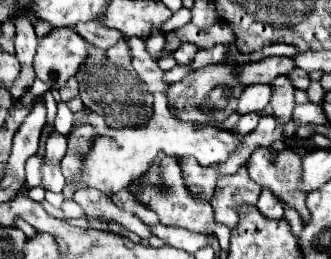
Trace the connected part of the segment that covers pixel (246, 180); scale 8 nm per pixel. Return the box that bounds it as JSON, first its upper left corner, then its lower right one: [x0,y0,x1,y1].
[213,167,261,229]

